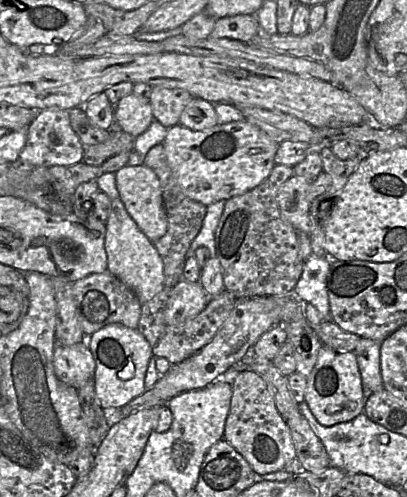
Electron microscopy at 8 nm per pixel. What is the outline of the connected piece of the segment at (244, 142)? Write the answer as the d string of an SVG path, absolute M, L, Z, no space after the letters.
M243 120L217 124L202 131L178 124L168 128L162 144L168 165L184 194L209 206L242 195L264 182L276 165L275 155L280 143Z

